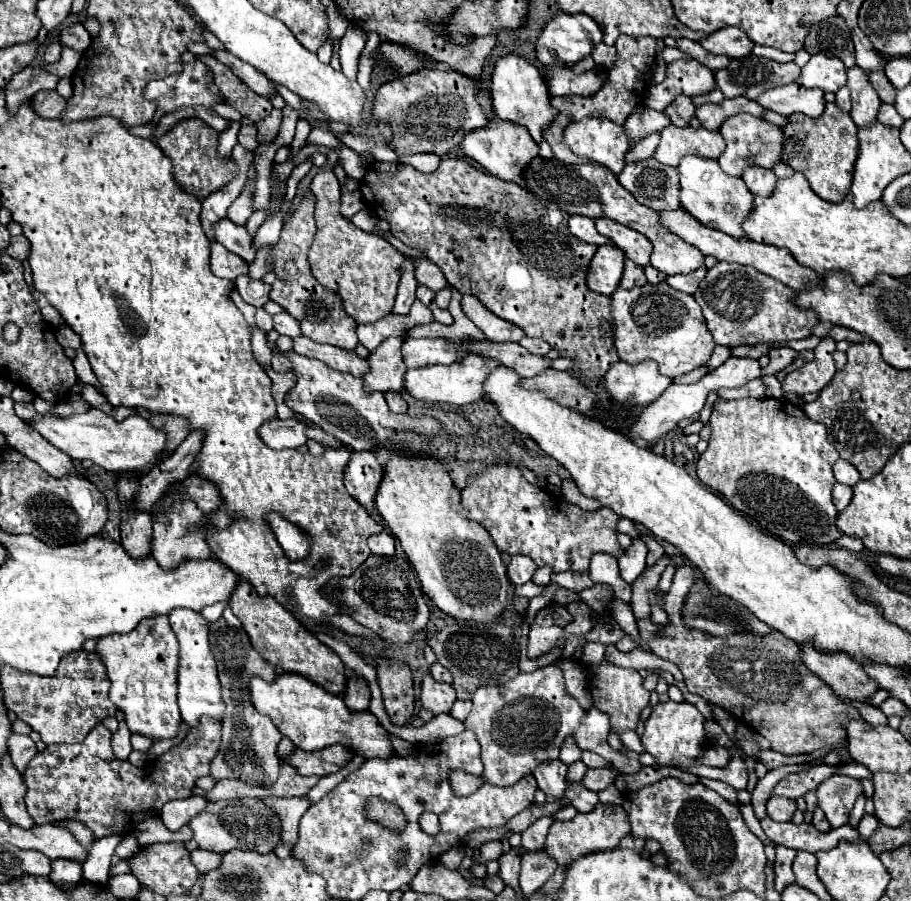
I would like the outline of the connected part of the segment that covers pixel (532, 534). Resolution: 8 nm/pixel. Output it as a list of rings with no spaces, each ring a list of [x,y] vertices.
[[[490,464],[482,474],[468,478],[462,490],[462,506],[470,520],[478,520],[496,542],[498,550],[510,556],[530,556],[536,566],[552,566],[554,572],[586,572],[590,556],[606,552],[620,558],[616,524],[620,520],[614,510],[602,506],[594,512],[584,512],[576,504],[530,484],[512,464]]]

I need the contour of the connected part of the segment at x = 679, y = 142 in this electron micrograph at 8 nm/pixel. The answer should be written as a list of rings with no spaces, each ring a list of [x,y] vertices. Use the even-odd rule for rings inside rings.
[[[666,126],[660,134],[662,138],[654,152],[654,158],[668,166],[676,166],[678,160],[686,154],[694,154],[702,158],[718,158],[724,152],[722,134],[708,132],[706,128]]]

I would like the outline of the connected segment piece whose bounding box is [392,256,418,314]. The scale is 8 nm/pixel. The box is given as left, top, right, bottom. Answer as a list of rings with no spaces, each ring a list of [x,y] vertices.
[[[406,256],[402,270],[400,270],[400,284],[398,284],[398,296],[394,304],[394,314],[408,314],[412,302],[416,300],[416,278],[414,278],[414,264],[412,258]]]

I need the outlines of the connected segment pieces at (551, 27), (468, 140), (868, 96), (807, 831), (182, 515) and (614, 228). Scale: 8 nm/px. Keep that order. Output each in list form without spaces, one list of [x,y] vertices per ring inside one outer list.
[[[558,12],[544,24],[544,28],[538,36],[538,42],[536,42],[536,54],[544,66],[550,66],[556,62],[564,62],[564,64],[572,66],[578,60],[582,60],[584,56],[588,56],[600,40],[602,40],[602,30],[588,14]]]
[[[494,118],[488,126],[466,132],[460,146],[462,146],[464,154],[470,156],[472,160],[476,160],[486,172],[490,172],[502,180],[516,182],[520,186],[524,186],[522,184],[522,170],[528,166],[528,162],[534,156],[538,156],[538,144],[532,142],[530,132],[524,126],[518,126],[514,122],[506,122],[502,118]]]
[[[854,66],[848,70],[848,88],[852,92],[850,116],[852,116],[854,124],[858,128],[864,128],[864,126],[870,126],[872,122],[876,122],[882,100],[872,90],[872,86],[866,78],[866,72],[862,68]]]
[[[768,816],[760,820],[762,830],[774,844],[782,844],[792,850],[808,850],[808,852],[820,852],[820,850],[830,850],[838,846],[840,840],[846,842],[860,842],[862,836],[858,828],[844,824],[840,828],[834,828],[830,832],[818,832],[812,824],[794,824],[794,822],[774,822]]]
[[[192,500],[188,502],[174,502],[174,506],[164,514],[158,514],[154,520],[154,534],[152,534],[152,556],[164,570],[174,570],[184,560],[206,560],[212,558],[212,552],[204,540],[206,534],[206,516],[196,508]]]
[[[598,218],[596,220],[596,230],[604,236],[608,236],[632,262],[638,266],[646,266],[650,262],[652,246],[650,240],[644,234],[638,234],[636,230],[630,230],[610,218]]]

